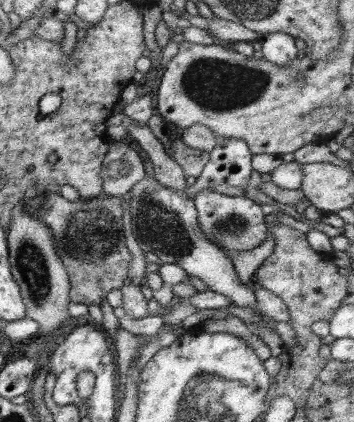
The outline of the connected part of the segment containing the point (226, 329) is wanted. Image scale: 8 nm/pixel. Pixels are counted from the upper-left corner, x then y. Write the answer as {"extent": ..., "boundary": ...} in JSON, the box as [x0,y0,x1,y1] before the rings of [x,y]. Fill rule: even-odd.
{"extent":[200,315,270,361],"boundary":[[[230,315],[230,317],[220,319],[220,321],[210,321],[210,319],[208,319],[208,321],[202,321],[200,329],[202,329],[204,333],[228,333],[228,335],[238,337],[240,341],[246,343],[246,347],[252,351],[252,355],[254,355],[258,361],[266,361],[266,359],[270,357],[270,349],[262,343],[260,337],[252,335],[252,333],[248,331],[248,327],[244,325],[244,321],[238,319],[238,317],[232,317],[232,315]]]}

